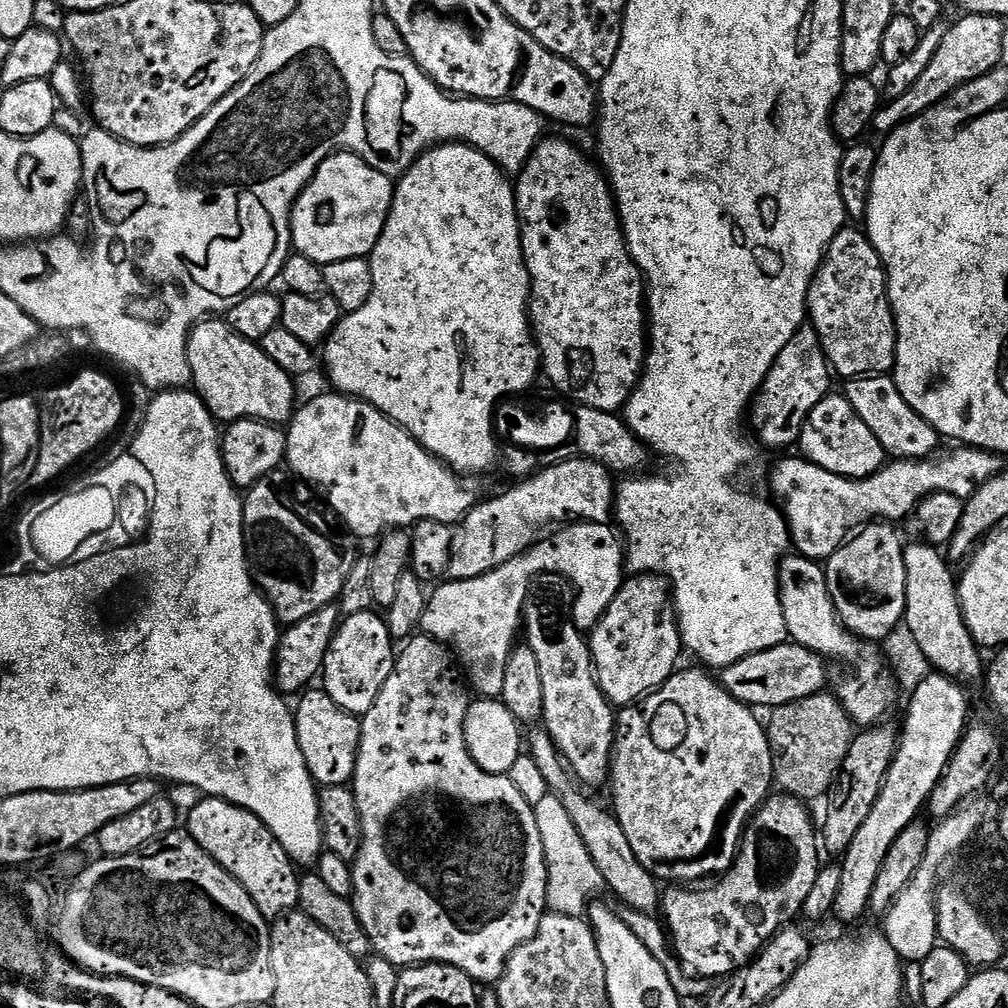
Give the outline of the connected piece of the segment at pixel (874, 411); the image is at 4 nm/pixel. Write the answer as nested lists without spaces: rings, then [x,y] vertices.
[[[888,374],[875,376],[857,376],[847,381],[848,389],[843,389],[843,396],[854,406],[854,414],[870,426],[870,434],[878,438],[889,457],[898,460],[926,460],[937,455],[942,437],[914,409],[904,401],[895,379]]]

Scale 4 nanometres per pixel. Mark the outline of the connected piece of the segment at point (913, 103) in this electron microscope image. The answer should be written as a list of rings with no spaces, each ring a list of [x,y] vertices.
[[[967,14],[959,17],[961,20],[949,27],[946,38],[942,38],[942,46],[938,46],[938,54],[930,66],[902,94],[902,98],[888,100],[878,110],[878,114],[872,119],[872,128],[880,131],[880,134],[887,134],[895,130],[900,124],[905,124],[918,114],[933,108],[938,102],[946,99],[954,89],[969,84],[971,80],[982,78],[994,68],[1001,67],[1004,56],[1004,24],[1005,21],[999,16],[970,16]]]

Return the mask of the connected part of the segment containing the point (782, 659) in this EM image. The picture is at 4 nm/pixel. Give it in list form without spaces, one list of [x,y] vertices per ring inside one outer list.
[[[785,642],[770,650],[750,654],[719,673],[718,679],[738,702],[747,704],[753,709],[771,710],[802,698],[823,693],[824,683],[828,680],[828,668],[823,656],[811,652],[801,644]]]

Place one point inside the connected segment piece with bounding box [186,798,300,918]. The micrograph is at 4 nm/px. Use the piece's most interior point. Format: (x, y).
(240, 843)

